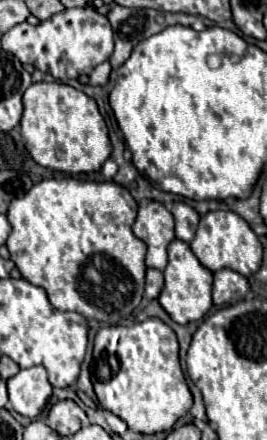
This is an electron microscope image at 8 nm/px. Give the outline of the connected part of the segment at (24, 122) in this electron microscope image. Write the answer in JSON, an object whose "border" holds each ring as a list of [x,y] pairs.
{"border":[[[33,83],[25,95],[23,95],[23,117],[21,117],[21,135],[23,135],[23,143],[29,151],[29,155],[35,159],[35,163],[39,163],[41,167],[49,167],[55,171],[63,171],[63,173],[91,173],[91,171],[99,171],[101,165],[109,159],[111,155],[111,143],[109,143],[109,131],[107,125],[97,109],[97,103],[87,97],[83,91],[77,91],[65,83]]]}

